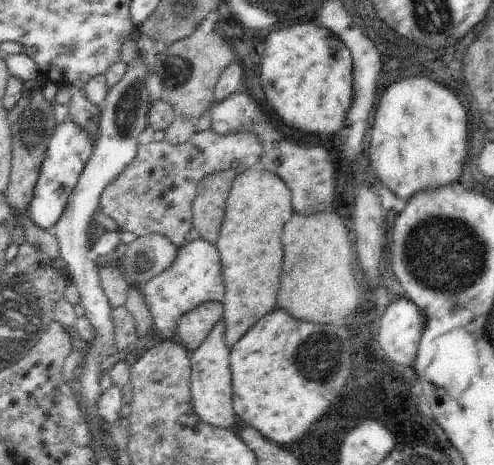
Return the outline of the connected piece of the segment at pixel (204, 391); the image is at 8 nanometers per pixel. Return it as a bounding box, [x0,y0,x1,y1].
[191,318,234,428]

